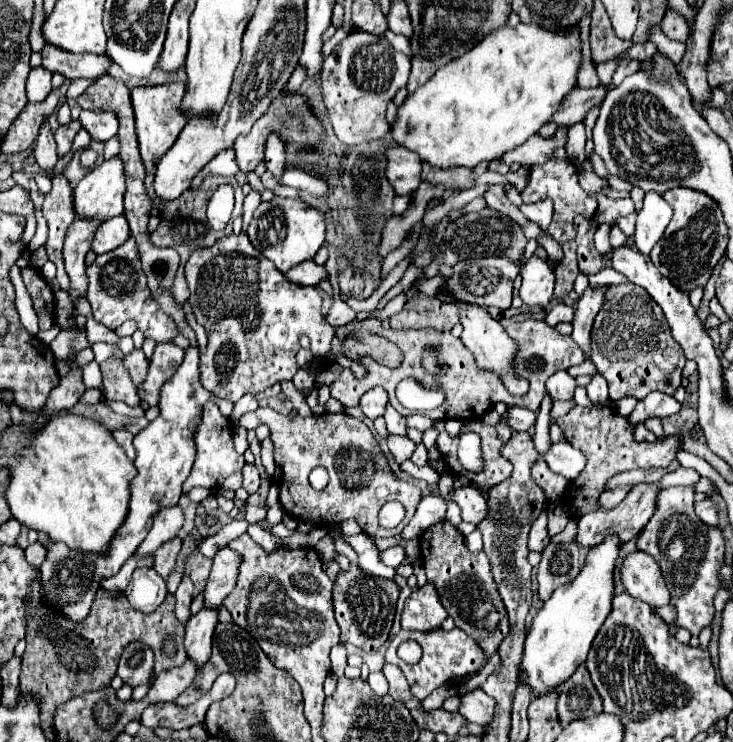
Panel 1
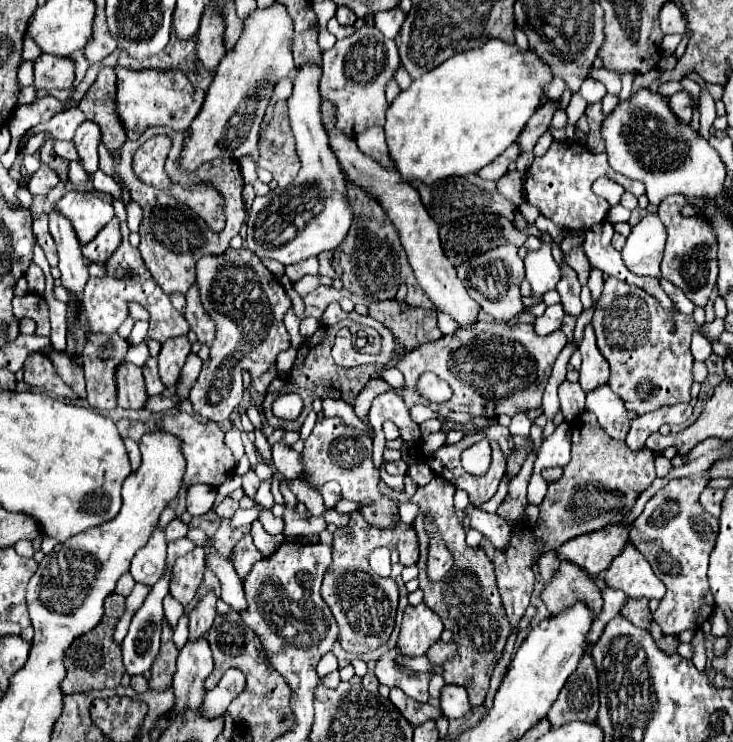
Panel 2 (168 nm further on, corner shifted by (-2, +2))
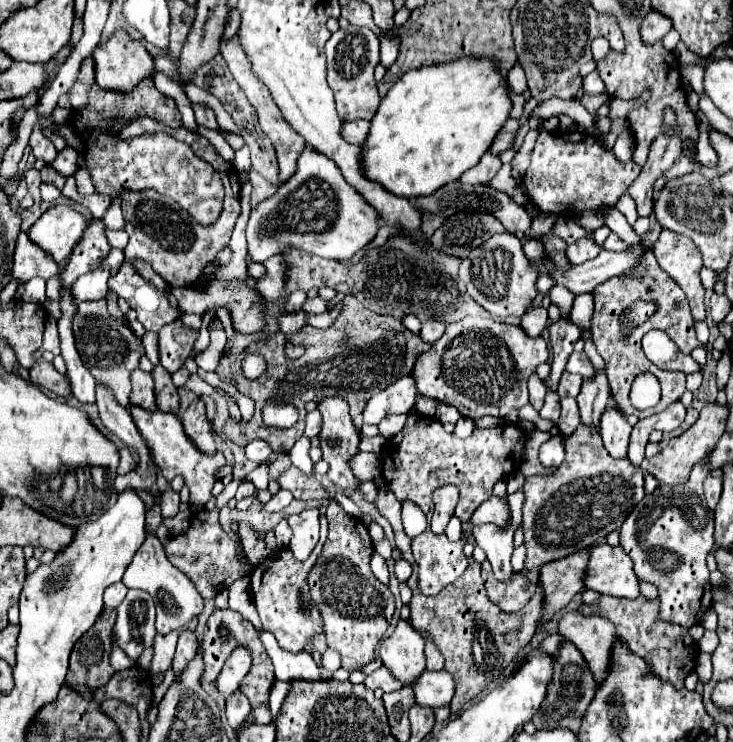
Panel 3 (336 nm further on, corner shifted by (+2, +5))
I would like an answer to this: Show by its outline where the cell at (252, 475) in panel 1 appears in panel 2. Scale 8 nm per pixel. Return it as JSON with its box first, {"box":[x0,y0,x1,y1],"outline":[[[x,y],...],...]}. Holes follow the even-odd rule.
{"box":[242,470,260,498],"outline":[[[248,470],[248,472],[242,476],[242,488],[244,488],[246,496],[254,498],[254,494],[256,494],[258,486],[260,486],[260,478],[256,476],[256,472],[254,472],[254,470]]]}

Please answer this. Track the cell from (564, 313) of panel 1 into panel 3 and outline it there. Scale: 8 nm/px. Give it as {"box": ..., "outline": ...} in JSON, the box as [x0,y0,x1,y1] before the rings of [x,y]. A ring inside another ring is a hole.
{"box":[520,307,548,337],"outline":[[[544,307],[528,309],[520,319],[520,327],[530,337],[540,337],[540,333],[544,331],[546,325],[548,325],[548,311]]]}

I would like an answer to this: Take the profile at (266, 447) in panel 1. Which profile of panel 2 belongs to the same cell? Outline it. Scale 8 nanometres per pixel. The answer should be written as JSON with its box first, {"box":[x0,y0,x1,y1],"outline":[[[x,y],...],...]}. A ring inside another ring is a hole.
{"box":[254,478,274,508],"outline":[[[274,478],[264,480],[264,482],[260,484],[260,488],[258,488],[256,496],[254,496],[254,500],[256,500],[260,506],[264,506],[264,508],[272,508],[272,506],[274,506],[274,496],[272,496],[272,480],[274,480]]]}

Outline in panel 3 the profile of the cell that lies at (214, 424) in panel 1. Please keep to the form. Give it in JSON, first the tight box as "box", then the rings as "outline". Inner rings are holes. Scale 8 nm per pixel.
{"box":[130,405,224,507],"outline":[[[130,405],[130,415],[140,431],[140,435],[146,441],[146,447],[150,451],[150,457],[154,459],[154,463],[160,467],[162,475],[170,481],[176,475],[182,475],[188,489],[190,489],[190,505],[192,507],[200,507],[206,505],[210,501],[210,491],[212,485],[216,483],[214,473],[224,465],[224,455],[216,453],[212,459],[208,459],[208,455],[200,455],[200,451],[196,451],[196,447],[192,447],[192,443],[188,443],[188,439],[184,439],[184,429],[182,423],[176,415],[172,413],[162,413],[162,411],[144,411],[142,407]]]}

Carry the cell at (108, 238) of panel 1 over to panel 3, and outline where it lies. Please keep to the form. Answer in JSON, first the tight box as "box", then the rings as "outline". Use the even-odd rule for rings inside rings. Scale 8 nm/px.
{"box":[60,221,110,289],"outline":[[[92,221],[90,227],[84,231],[84,237],[80,239],[80,243],[74,247],[72,255],[70,255],[70,261],[68,265],[64,267],[64,271],[60,273],[60,285],[66,289],[70,289],[74,285],[74,281],[96,269],[98,263],[108,255],[110,251],[110,245],[106,241],[106,235],[104,235],[104,223],[102,221]]]}

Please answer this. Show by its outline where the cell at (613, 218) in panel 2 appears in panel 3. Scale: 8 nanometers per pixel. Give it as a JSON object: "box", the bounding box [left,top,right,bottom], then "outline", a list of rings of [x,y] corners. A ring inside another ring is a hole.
{"box":[614,195,636,225],"outline":[[[622,195],[618,201],[616,201],[616,205],[614,205],[626,219],[628,219],[628,223],[630,225],[634,225],[636,223],[636,207],[634,207],[634,201],[630,199],[630,195]]]}

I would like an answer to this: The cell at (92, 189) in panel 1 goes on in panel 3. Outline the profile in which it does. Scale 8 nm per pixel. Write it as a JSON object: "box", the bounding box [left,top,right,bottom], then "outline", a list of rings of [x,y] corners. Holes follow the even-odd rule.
{"box":[28,205,86,263],"outline":[[[54,205],[28,231],[28,239],[60,263],[66,259],[86,229],[86,219],[68,205]]]}

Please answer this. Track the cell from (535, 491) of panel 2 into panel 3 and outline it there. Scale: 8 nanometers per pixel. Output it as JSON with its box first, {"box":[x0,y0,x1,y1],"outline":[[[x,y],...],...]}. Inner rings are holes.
{"box":[540,437,564,467],"outline":[[[552,437],[550,441],[546,441],[542,447],[540,447],[540,463],[544,467],[560,467],[560,463],[564,461],[564,443],[558,437]]]}

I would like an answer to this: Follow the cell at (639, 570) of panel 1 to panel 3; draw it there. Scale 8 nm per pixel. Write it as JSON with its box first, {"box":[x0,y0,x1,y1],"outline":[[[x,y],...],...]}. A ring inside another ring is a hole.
{"box":[584,543,640,599],"outline":[[[598,543],[592,547],[584,587],[600,595],[636,599],[640,595],[638,579],[632,571],[632,561],[622,547],[610,547],[608,543]]]}

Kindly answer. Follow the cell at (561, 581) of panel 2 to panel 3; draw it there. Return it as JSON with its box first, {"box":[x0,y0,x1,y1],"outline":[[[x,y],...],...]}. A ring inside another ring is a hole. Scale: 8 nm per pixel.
{"box":[558,611,616,687],"outline":[[[564,611],[558,633],[578,647],[594,675],[596,687],[600,687],[608,677],[612,647],[616,641],[612,623],[608,623],[608,619],[582,617],[578,611]]]}

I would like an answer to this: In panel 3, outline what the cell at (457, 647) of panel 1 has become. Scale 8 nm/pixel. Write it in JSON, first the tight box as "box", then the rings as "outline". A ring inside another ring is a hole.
{"box":[362,667,400,693],"outline":[[[380,667],[380,671],[376,669],[374,673],[370,673],[362,683],[364,683],[364,687],[368,687],[372,691],[382,689],[384,693],[400,689],[400,683],[396,683],[396,679],[392,679],[392,675],[388,675],[388,671],[384,671],[384,667]]]}

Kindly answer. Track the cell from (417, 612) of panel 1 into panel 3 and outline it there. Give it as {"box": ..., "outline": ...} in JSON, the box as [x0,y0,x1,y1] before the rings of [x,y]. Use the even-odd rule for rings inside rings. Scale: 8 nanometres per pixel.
{"box":[380,621,426,685],"outline":[[[398,621],[390,639],[380,645],[380,659],[394,679],[412,685],[426,669],[424,639],[408,621]]]}

